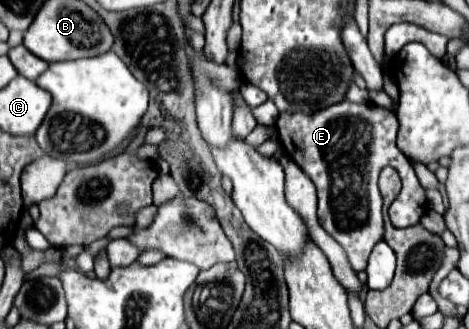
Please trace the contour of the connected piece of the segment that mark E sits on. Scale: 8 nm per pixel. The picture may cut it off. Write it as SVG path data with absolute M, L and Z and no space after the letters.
M344 100L314 114L280 114L276 122L284 152L308 174L318 192L318 222L346 250L356 272L364 270L368 256L384 238L382 196L378 192L378 174L386 166L400 166L402 190L392 204L392 222L398 228L418 224L426 212L426 192L420 186L412 162L398 150L396 114L372 102L354 104Z

